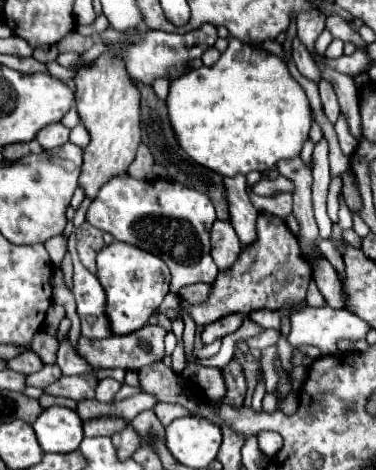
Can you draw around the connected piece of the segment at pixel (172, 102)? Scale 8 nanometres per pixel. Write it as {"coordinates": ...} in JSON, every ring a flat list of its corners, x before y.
{"coordinates":[[234,37,216,65,192,69,170,83,166,107,182,151,198,165,224,177,234,177,238,173,246,175,250,171,266,173,268,169,274,169,280,159,300,155,310,131,310,103,304,89,292,79,286,63,276,55,260,47,244,45]]}

